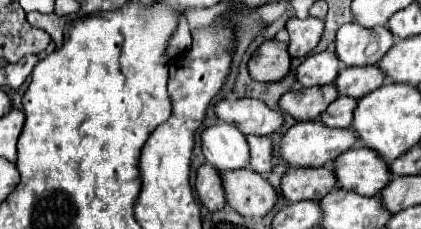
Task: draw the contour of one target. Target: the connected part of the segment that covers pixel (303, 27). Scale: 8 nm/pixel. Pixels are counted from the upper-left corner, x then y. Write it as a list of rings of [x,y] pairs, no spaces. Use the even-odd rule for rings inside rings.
[[[292,17],[286,23],[286,31],[290,33],[290,45],[288,45],[290,57],[306,57],[318,45],[324,31],[324,21],[316,17],[306,19]]]

